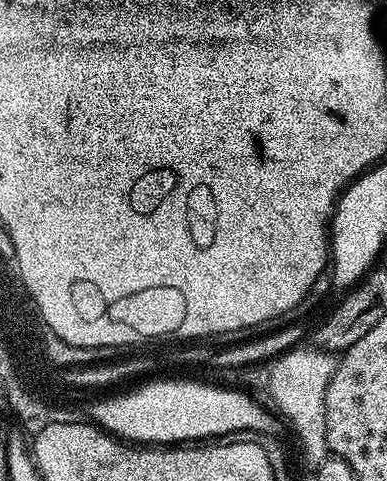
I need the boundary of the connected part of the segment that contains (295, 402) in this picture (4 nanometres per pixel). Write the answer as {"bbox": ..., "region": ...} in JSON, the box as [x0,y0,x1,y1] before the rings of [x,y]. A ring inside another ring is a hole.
{"bbox":[267,348,337,464],"region":[[[318,348],[301,349],[289,349],[270,363],[271,375],[267,390],[275,401],[274,409],[282,415],[288,427],[291,425],[295,429],[295,434],[303,445],[304,456],[312,464],[318,464],[326,462],[329,457],[325,424],[325,392],[329,388],[329,380],[335,374],[337,362],[328,351]]]}

